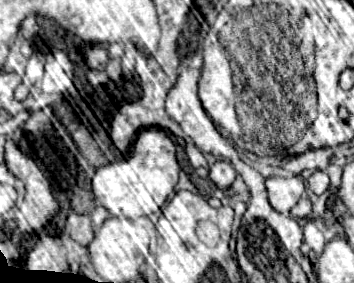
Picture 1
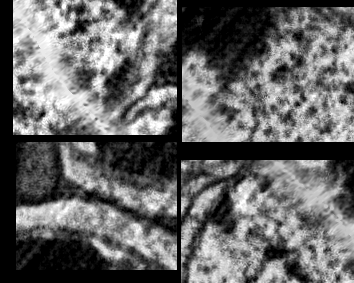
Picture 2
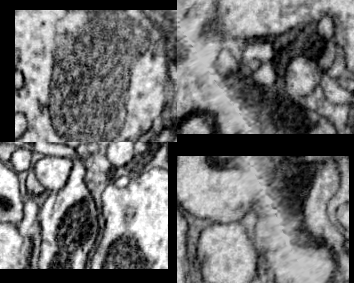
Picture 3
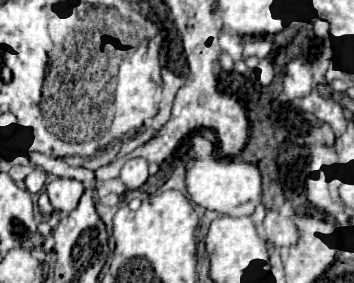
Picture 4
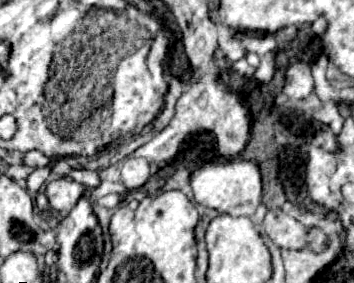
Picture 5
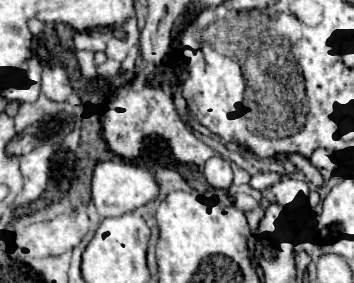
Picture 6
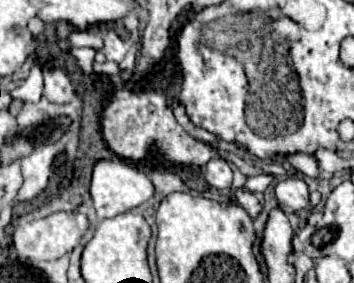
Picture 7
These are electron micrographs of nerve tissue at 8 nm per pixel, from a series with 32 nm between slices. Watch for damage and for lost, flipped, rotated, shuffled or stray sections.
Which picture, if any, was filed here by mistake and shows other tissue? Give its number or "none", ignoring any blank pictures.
2

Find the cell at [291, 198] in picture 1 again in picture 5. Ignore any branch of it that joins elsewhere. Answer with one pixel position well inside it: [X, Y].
[61, 195]

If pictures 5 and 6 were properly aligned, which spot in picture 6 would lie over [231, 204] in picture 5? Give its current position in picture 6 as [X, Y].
[122, 204]

